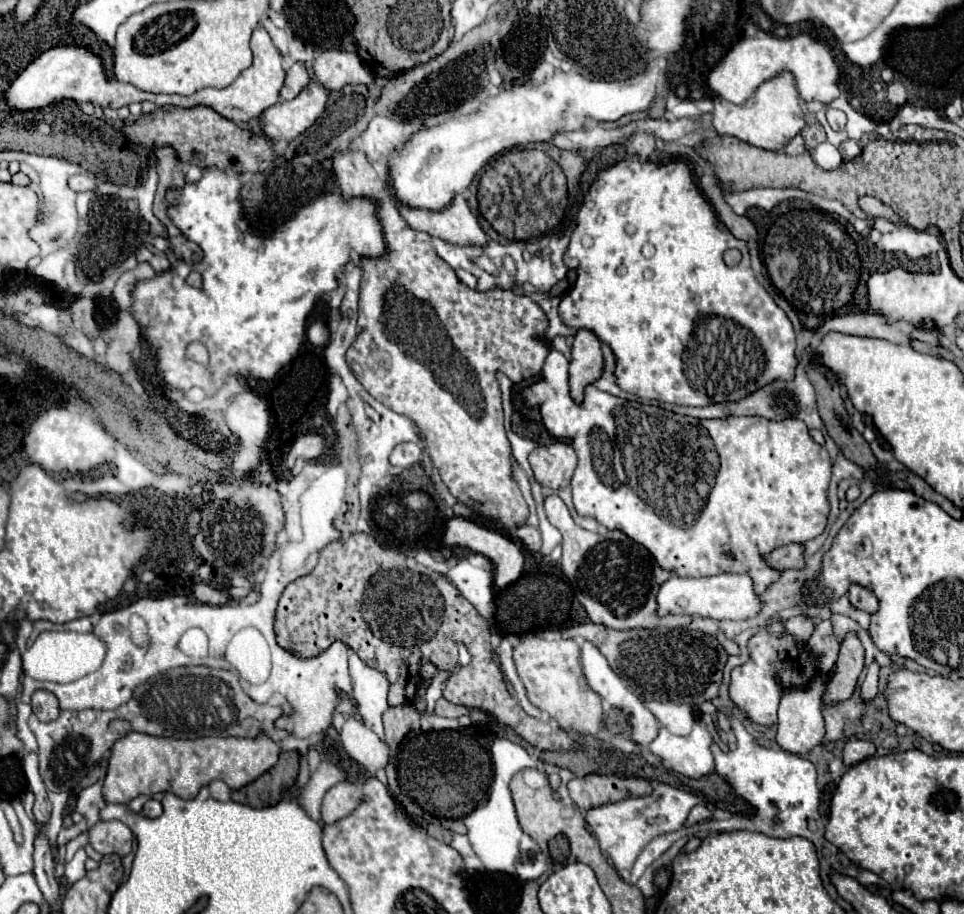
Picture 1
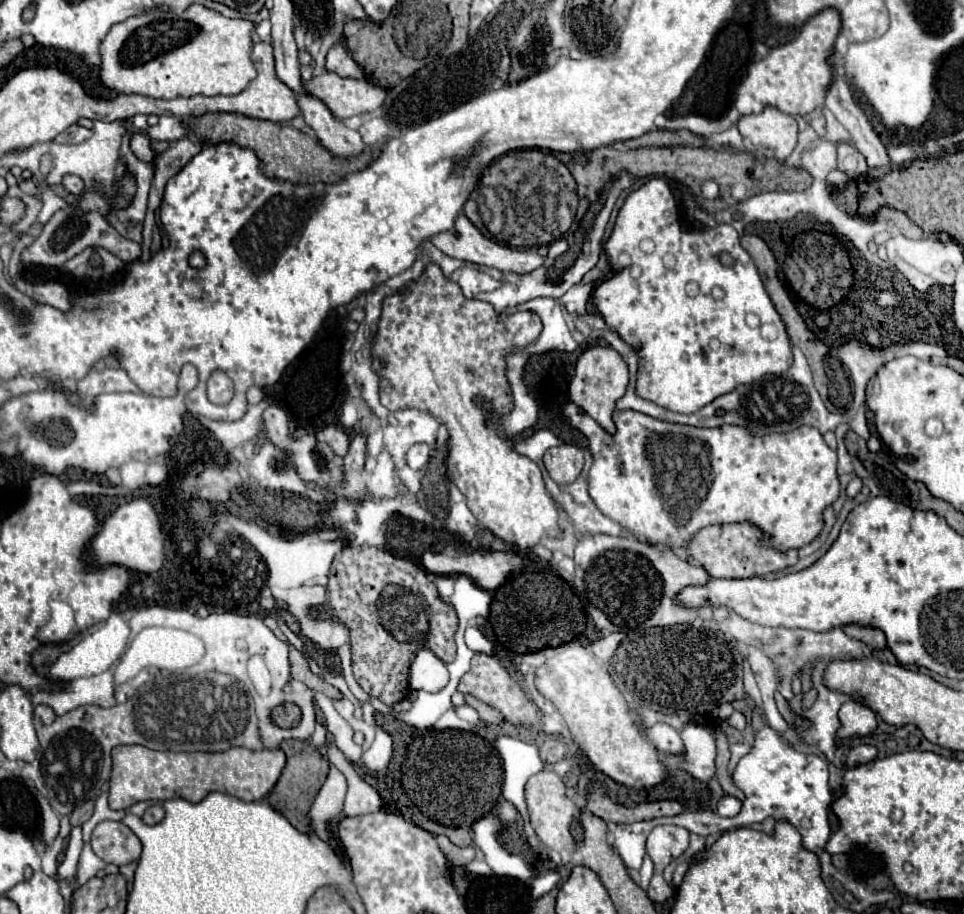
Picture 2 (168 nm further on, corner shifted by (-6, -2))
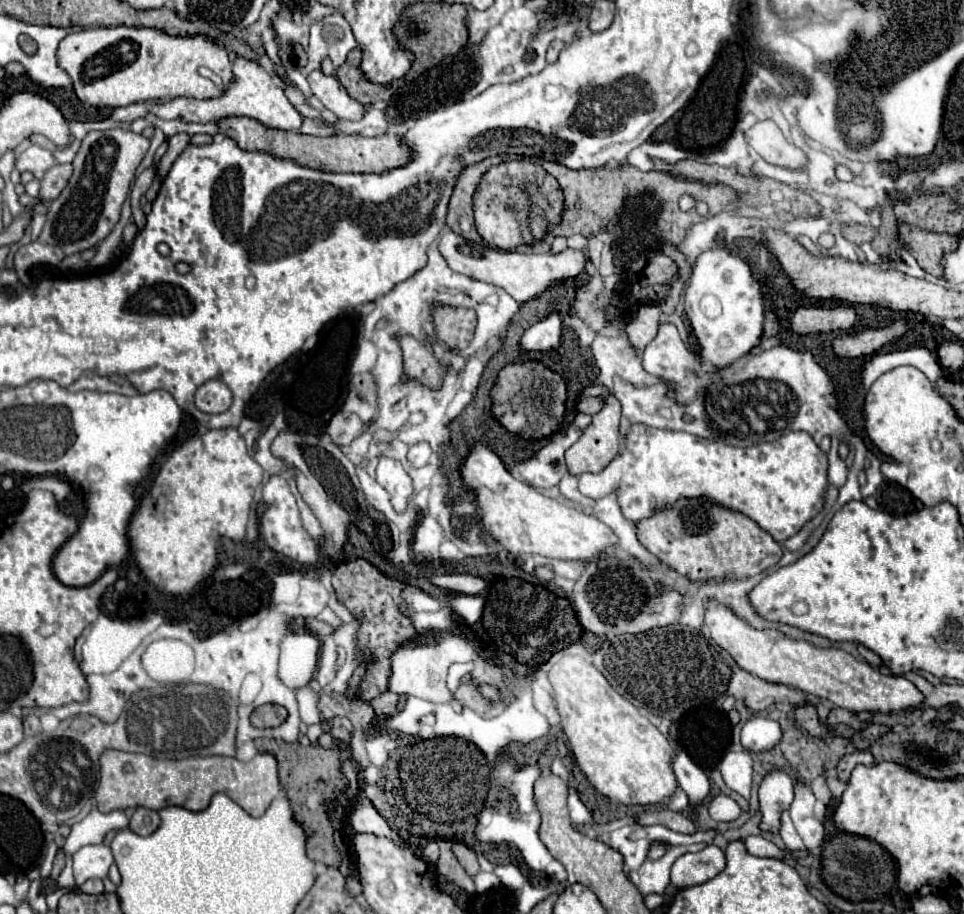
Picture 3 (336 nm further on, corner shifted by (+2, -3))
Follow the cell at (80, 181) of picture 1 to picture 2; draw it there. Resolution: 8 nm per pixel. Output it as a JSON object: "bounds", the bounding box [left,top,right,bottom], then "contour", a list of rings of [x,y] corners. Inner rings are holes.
{"bounds":[62,175,84,195],"contour":[[[66,175],[66,177],[62,179],[62,185],[64,185],[64,189],[66,189],[68,193],[72,193],[72,195],[80,195],[80,193],[84,191],[84,181],[82,181],[78,175]]]}

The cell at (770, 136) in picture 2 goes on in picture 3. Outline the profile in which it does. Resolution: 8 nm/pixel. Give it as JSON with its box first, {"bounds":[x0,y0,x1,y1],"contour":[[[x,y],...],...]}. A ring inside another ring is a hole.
{"bounds":[744,120,806,168],"contour":[[[772,120],[756,122],[750,130],[744,132],[744,138],[752,146],[752,150],[756,150],[770,164],[800,168],[806,162],[806,154],[792,146],[778,124]]]}

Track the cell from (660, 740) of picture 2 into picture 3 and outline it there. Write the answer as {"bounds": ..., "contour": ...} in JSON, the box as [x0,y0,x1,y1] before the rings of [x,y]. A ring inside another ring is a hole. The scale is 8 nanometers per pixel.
{"bounds":[672,750,710,806],"contour":[[[676,750],[672,756],[672,768],[676,774],[676,780],[680,788],[688,794],[690,804],[698,806],[702,800],[706,800],[710,784],[700,766],[692,762],[692,758],[684,750]]]}

